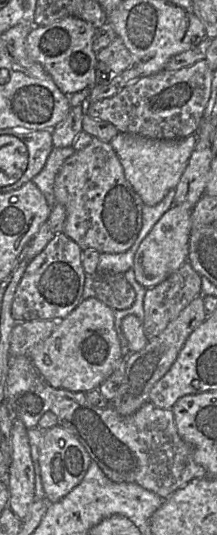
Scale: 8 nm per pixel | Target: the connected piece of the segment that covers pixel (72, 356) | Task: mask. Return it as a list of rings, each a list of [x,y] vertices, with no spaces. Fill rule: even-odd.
[[[95,297],[82,299],[64,319],[57,321],[57,326],[49,337],[30,349],[28,357],[50,386],[73,392],[87,392],[98,389],[100,384],[111,374],[117,362],[123,358],[114,327],[113,311]]]

